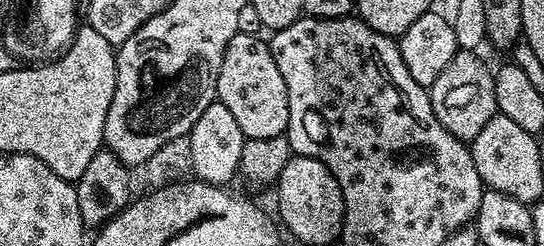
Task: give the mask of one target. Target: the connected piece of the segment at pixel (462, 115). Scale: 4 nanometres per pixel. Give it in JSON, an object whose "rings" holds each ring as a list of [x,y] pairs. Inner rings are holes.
{"rings":[[[467,47],[460,48],[453,55],[449,67],[437,75],[437,79],[429,86],[433,115],[437,115],[437,123],[464,143],[471,142],[481,135],[481,127],[489,123],[489,119],[497,116],[495,107],[495,74],[475,53],[470,53]]]}

